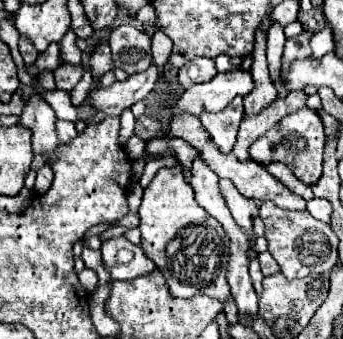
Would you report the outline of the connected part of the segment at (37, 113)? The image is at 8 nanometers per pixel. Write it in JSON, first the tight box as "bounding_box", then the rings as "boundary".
{"bounding_box":[21,94,59,162],"boundary":[[[33,94],[25,102],[25,110],[21,114],[21,126],[33,132],[33,152],[47,154],[51,162],[59,146],[55,134],[55,112],[39,94]]]}

